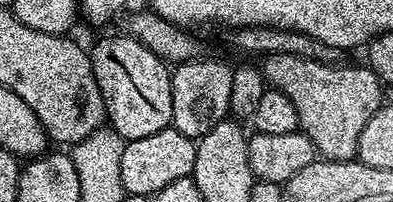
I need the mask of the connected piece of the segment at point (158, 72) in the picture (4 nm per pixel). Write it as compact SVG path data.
M125 35L100 38L94 49L89 50L89 54L100 95L104 95L109 128L123 142L144 139L148 135L156 135L156 131L171 128L171 70L167 62L152 55L152 51L144 47L144 43Z

